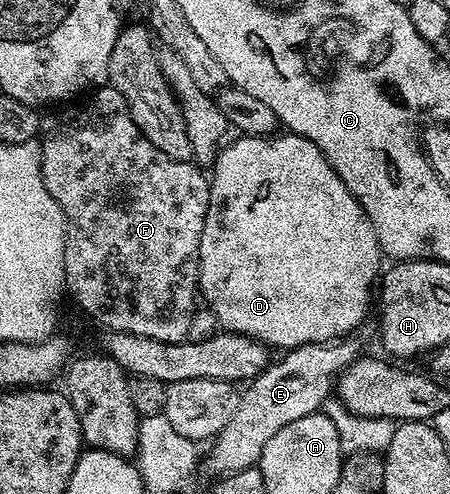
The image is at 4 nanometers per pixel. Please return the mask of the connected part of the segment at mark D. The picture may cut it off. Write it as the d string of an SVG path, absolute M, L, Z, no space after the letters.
M289 132L283 133L283 138L279 136L267 136L265 138L248 138L245 136L235 137L235 142L231 141L229 144L223 145L222 149L218 151L217 158L212 163L214 175L209 175L208 181L210 184L210 203L208 204L208 212L204 216L204 232L200 236L200 256L198 257L198 294L204 301L205 309L210 310L214 314L215 323L223 331L232 334L243 334L249 338L254 338L258 342L263 342L268 348L275 348L274 346L282 346L283 351L294 350L297 346L304 344L316 344L317 342L332 342L340 338L344 338L355 333L354 329L361 324L366 318L366 313L370 310L370 289L375 289L376 283L380 278L380 271L383 269L384 255L378 246L378 237L372 228L372 224L368 220L368 216L364 212L364 208L360 208L360 204L356 200L356 196L352 196L352 192L344 184L344 180L340 180L340 176L336 176L336 172L328 164L328 160L322 155L322 150L316 148L316 144L312 144L312 140L308 140L299 134L291 134Z

